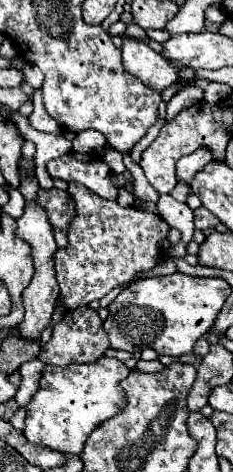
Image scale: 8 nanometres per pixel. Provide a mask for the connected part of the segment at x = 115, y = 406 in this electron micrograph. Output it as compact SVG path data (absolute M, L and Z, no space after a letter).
M101 357L91 365L71 365L67 369L45 365L39 379L39 391L25 405L27 417L23 435L31 443L79 455L89 433L105 419L117 415L119 407L125 405L119 381L123 381L127 373L129 369L121 361L109 357Z

